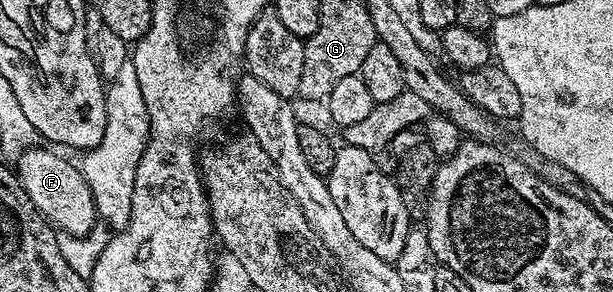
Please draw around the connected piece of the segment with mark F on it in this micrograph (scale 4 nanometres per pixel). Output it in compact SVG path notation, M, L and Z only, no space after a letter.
M33 147L19 154L18 176L24 193L32 200L32 206L41 213L61 234L69 237L87 238L98 225L94 195L86 183L84 174L75 164L59 157L51 148Z

